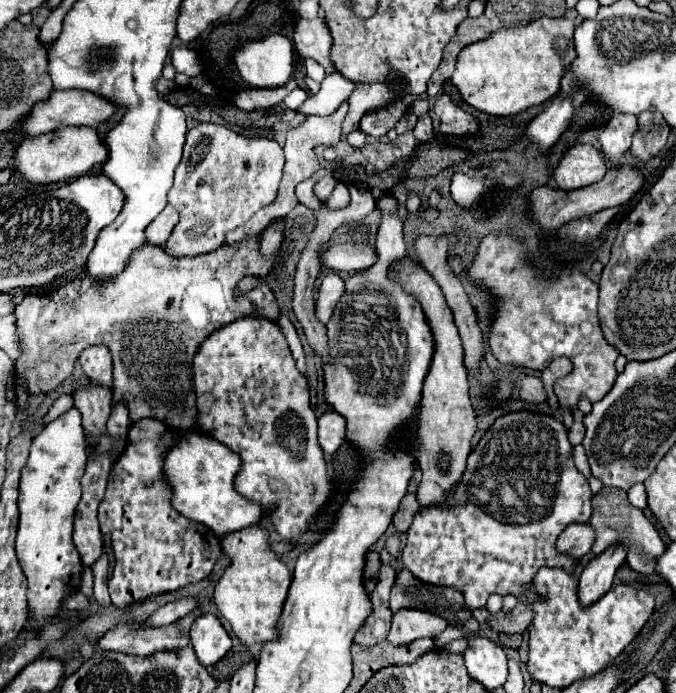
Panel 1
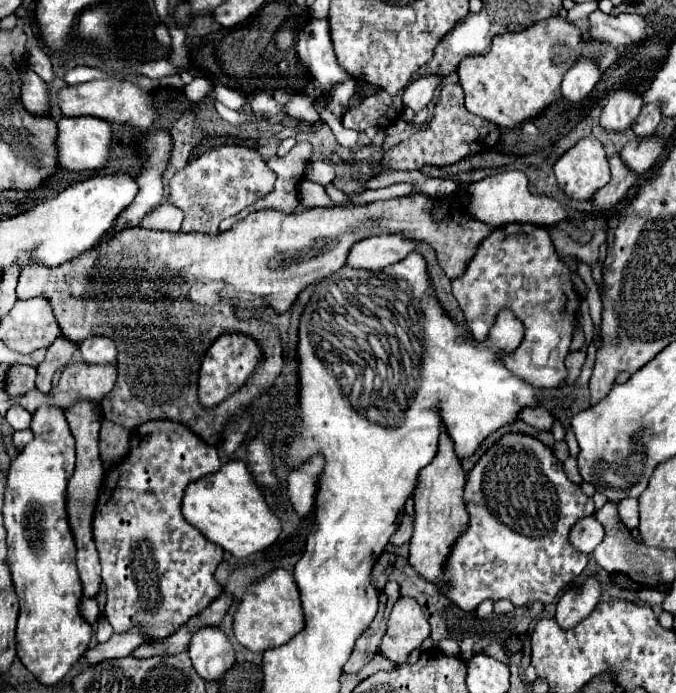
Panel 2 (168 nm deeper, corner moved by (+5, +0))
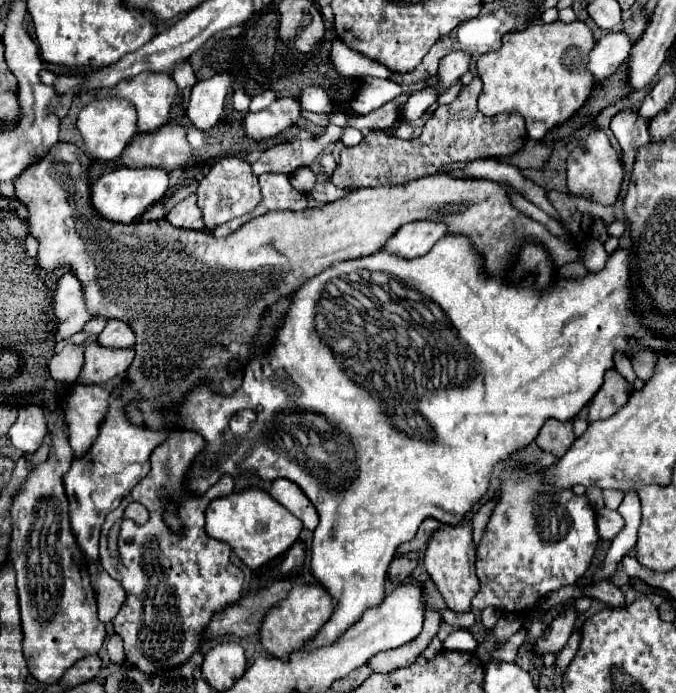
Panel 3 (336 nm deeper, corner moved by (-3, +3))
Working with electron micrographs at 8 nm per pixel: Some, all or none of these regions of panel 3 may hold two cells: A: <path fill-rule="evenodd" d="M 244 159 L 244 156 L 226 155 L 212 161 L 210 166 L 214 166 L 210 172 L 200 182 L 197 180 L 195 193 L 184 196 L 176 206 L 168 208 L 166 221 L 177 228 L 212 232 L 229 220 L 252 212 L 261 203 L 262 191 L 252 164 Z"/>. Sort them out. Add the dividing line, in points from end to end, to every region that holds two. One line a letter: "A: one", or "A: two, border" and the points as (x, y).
A: two, border (195, 193), (196, 205), (206, 229)

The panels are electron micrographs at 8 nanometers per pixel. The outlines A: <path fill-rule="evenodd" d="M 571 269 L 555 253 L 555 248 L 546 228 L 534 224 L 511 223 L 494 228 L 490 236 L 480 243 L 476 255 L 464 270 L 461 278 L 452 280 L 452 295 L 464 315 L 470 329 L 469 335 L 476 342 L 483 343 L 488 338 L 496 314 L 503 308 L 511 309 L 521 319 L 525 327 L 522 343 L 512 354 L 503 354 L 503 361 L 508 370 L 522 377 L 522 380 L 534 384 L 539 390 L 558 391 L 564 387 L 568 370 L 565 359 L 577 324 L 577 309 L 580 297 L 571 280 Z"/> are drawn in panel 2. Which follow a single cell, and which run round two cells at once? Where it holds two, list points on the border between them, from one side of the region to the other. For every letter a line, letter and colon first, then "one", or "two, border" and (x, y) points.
A: one

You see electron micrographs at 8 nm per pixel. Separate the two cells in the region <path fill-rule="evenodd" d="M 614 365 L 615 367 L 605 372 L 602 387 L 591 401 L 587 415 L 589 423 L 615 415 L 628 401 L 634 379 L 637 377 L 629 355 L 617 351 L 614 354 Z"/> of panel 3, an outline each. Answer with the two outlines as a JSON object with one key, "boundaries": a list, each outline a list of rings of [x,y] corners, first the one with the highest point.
{"boundaries":[[[[617,351],[614,354],[614,365],[616,371],[620,372],[624,378],[626,378],[629,384],[629,391],[633,389],[634,379],[637,377],[634,373],[631,360],[629,360],[629,355],[624,354],[624,352]]],[[[616,367],[607,370],[602,387],[596,392],[589,406],[587,422],[595,423],[595,420],[615,415],[628,401],[629,393],[629,384],[626,378],[616,371]]]]}

